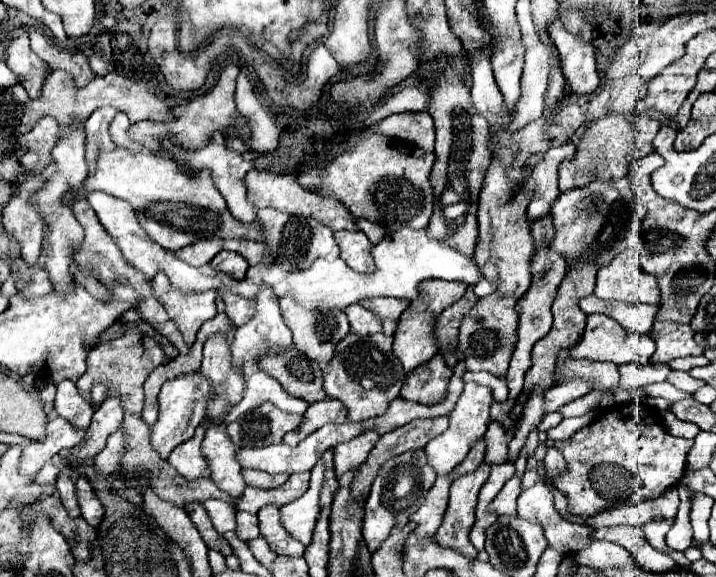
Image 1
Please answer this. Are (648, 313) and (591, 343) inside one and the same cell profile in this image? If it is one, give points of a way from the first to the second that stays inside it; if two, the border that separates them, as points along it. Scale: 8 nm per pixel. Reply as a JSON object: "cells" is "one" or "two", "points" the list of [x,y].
{"cells":"two","points":[[587,315],[602,313],[607,315],[607,317],[611,317],[621,327],[629,331],[651,336]]}

